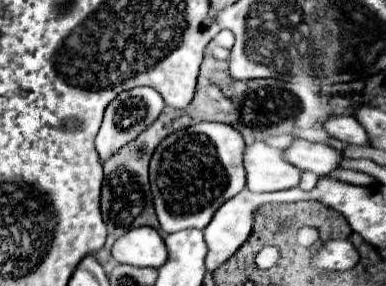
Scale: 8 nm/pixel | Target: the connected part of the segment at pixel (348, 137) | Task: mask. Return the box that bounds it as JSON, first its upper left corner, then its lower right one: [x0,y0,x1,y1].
[323,115,369,145]

